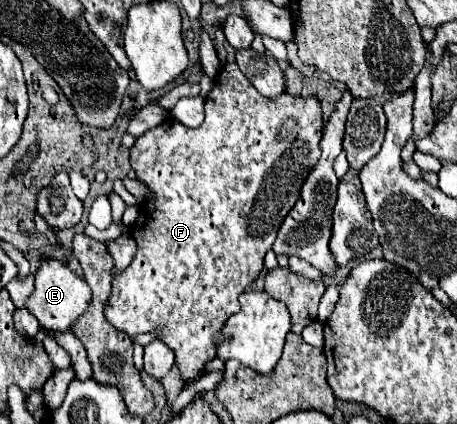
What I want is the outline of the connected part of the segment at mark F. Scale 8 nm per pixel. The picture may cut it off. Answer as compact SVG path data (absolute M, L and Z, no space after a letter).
M232 62L232 64L224 64L214 80L214 88L206 98L206 120L202 122L202 126L186 128L184 124L178 124L178 122L174 124L174 118L168 118L160 126L156 126L156 128L144 132L140 138L136 138L136 144L130 148L130 164L136 170L138 180L144 182L146 188L154 194L154 200L146 200L140 204L138 220L128 228L128 234L136 240L136 254L134 254L134 260L130 262L130 266L124 268L122 272L116 272L116 276L112 278L112 292L110 292L106 308L104 308L104 318L114 328L126 332L128 336L134 336L140 332L156 332L158 340L168 344L168 348L174 352L176 366L180 370L180 378L182 378L184 386L198 380L204 374L206 364L216 358L216 346L220 344L222 328L224 328L226 320L240 310L238 296L260 274L260 270L264 266L264 254L266 254L266 250L272 248L282 220L286 218L288 210L292 210L292 204L296 204L300 188L304 184L304 176L308 176L308 172L316 166L316 160L320 158L320 148L318 148L320 138L322 138L322 112L320 112L320 104L316 104L316 100L312 100L312 98L302 100L288 92L284 92L284 96L278 96L278 98L264 98L246 80L246 76L240 72L238 64Z

